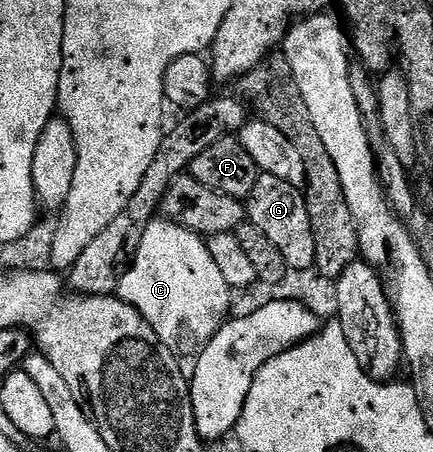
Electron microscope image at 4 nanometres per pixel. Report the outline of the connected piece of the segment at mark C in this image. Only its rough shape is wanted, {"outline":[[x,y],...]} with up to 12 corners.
{"outline":[[152,220],[117,288],[171,348],[203,346],[231,288],[207,241]]}

